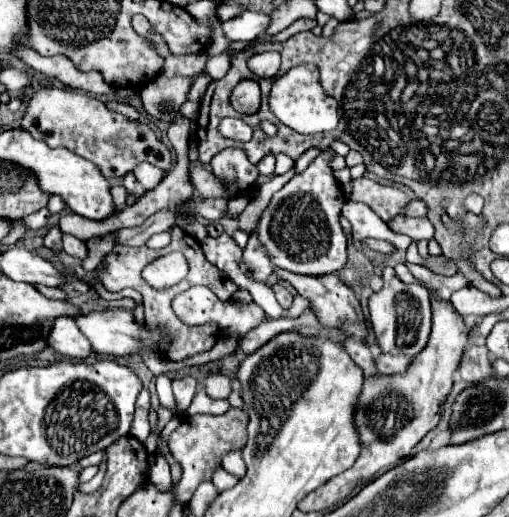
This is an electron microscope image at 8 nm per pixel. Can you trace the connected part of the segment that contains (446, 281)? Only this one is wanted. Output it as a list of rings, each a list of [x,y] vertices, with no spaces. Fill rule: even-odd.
[[[406,262],[406,268],[412,272],[414,278],[418,278],[422,284],[426,284],[428,290],[434,292],[440,300],[450,300],[452,292],[456,292],[458,288],[468,286],[468,280],[462,274],[438,276],[432,270],[426,270],[426,268],[422,268],[418,264],[410,264],[410,262]]]

